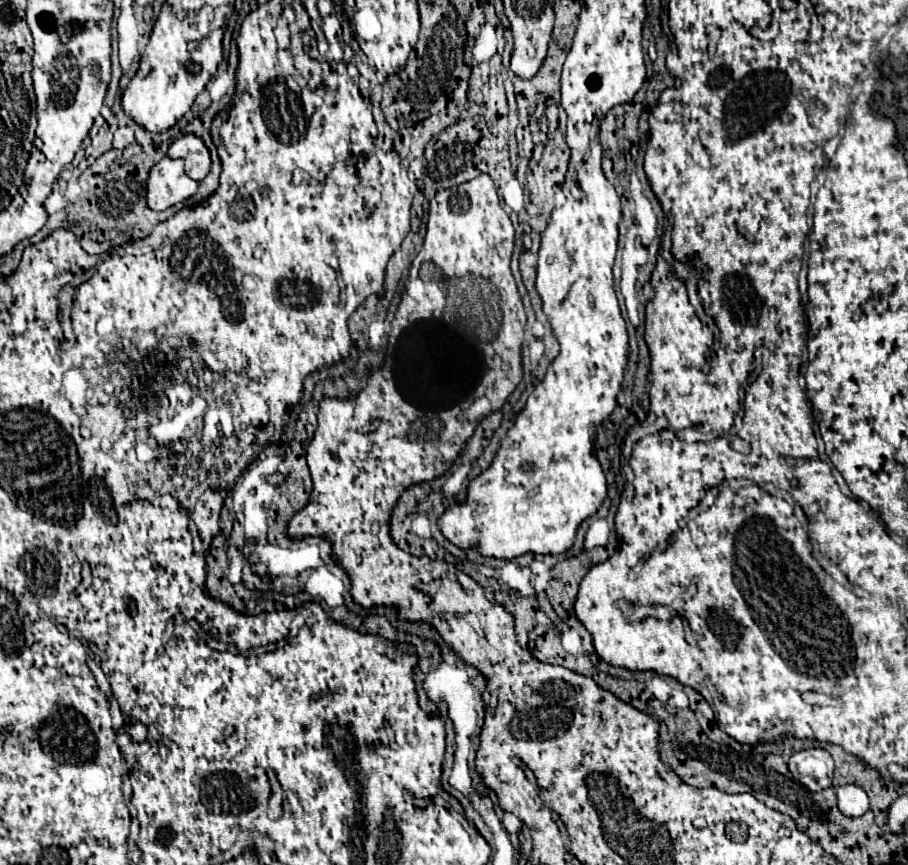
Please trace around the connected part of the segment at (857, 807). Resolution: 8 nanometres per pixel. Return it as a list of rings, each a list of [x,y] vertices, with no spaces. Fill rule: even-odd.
[[[855,784],[843,785],[837,789],[837,807],[847,817],[861,817],[867,811],[869,799],[865,791]]]

